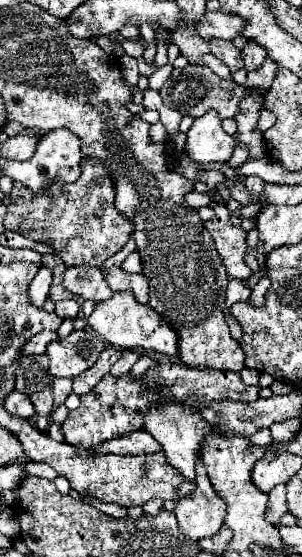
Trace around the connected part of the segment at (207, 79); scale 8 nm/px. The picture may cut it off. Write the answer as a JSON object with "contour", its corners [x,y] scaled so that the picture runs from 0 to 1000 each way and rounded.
{"contour":[[[619,117],[606,124],[573,124],[566,138],[546,145],[546,153],[533,156],[533,178],[560,196],[593,199],[599,206],[632,206],[632,210],[666,210],[679,206],[692,196],[712,196],[725,203],[732,214],[765,214],[778,210],[798,192],[791,185],[818,174],[864,174],[864,167],[851,163],[825,163],[798,153],[785,153],[765,142],[725,142],[692,120],[679,117]]]}

